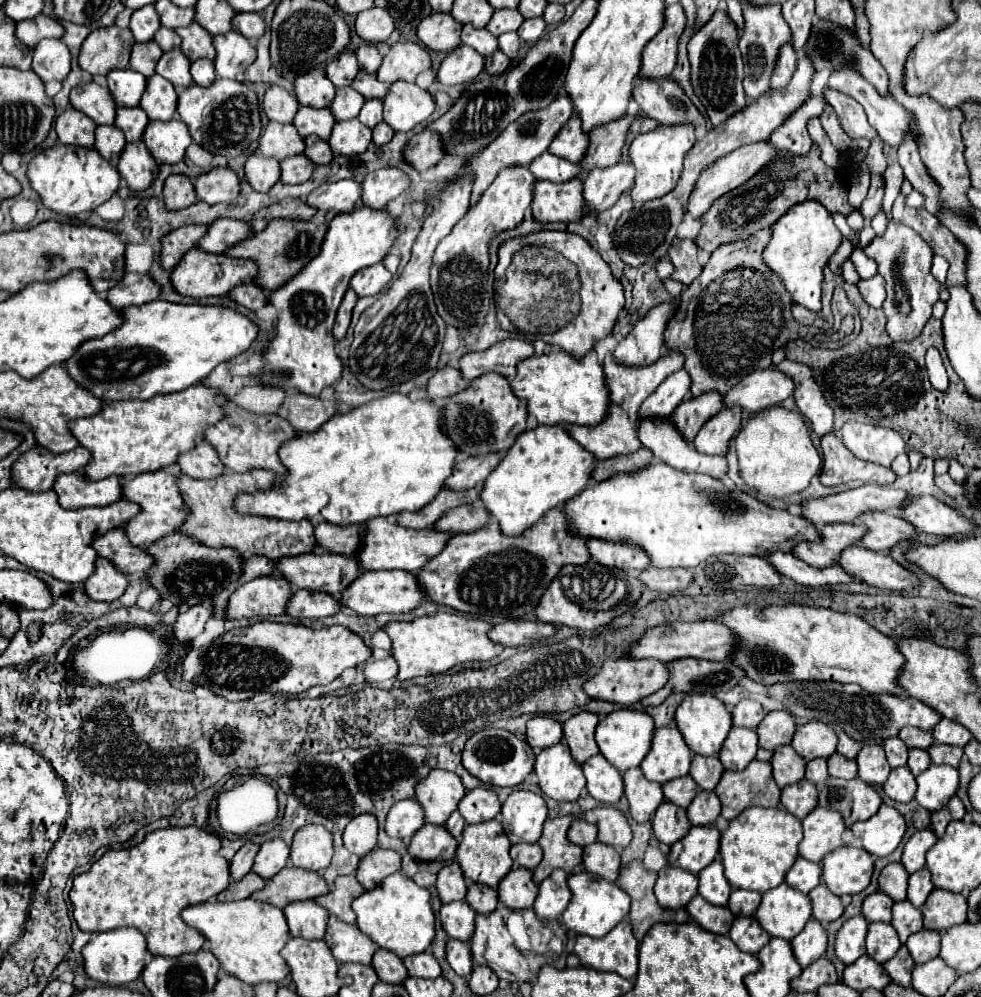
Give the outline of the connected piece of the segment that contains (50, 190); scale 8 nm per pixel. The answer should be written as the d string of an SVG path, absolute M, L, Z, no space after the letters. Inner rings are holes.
M55 144L41 150L27 166L27 178L31 188L39 194L43 206L51 208L63 216L79 216L83 212L93 212L97 206L107 202L119 188L117 168L99 156L95 148L83 146L63 146Z

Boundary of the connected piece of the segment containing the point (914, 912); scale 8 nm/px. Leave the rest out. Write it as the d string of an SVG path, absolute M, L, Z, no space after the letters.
M903 900L903 902L897 902L893 906L893 920L891 920L893 928L897 930L899 934L899 940L905 944L905 940L913 934L913 932L919 932L923 928L923 916L921 916L921 910L915 908L909 900Z

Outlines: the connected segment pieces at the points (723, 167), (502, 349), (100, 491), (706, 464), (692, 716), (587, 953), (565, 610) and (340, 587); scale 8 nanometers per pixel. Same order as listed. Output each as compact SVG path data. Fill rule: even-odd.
M767 142L747 144L745 148L737 148L737 152L731 152L729 156L723 156L721 160L717 160L717 164L711 164L709 168L705 168L705 172L701 172L701 176L699 176L699 180L697 180L697 184L695 184L693 192L691 192L691 196L689 196L689 206L687 206L685 212L691 214L691 216L695 216L695 218L703 216L703 214L711 208L713 200L717 200L717 198L721 198L723 194L727 194L727 192L735 190L737 186L745 184L755 172L759 172L759 170L761 170L765 164L769 164L775 156L777 156L777 150L771 148Z
M503 340L483 352L467 352L459 360L459 370L465 380L475 380L489 372L497 372L513 380L517 364L531 356L535 356L535 348L529 342Z
M83 472L63 474L55 480L53 490L59 496L59 504L69 510L107 506L121 500L121 476L109 476L109 480L87 482Z
M669 418L641 420L639 440L655 454L657 460L681 472L703 472L717 480L721 480L721 476L727 472L725 456L705 456L697 452L693 444L677 432Z
M711 694L685 696L675 712L675 722L687 746L701 756L719 754L731 730L731 714L725 704Z
M621 920L607 936L577 936L573 954L583 966L615 972L633 980L637 974L637 940L633 938L629 920Z
M559 578L551 582L537 606L537 618L541 622L549 622L555 626L573 626L589 632L609 626L617 616L621 616L621 608L607 612L599 610L593 614L593 610L585 610L577 602L571 602L559 584Z
M331 552L323 554L299 554L279 560L279 572L295 586L307 590L327 592L335 598L357 580L361 568L357 568L357 556L337 556Z

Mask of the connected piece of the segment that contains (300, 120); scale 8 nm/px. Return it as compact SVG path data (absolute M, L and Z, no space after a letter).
M305 106L305 108L299 108L299 112L297 112L295 120L293 120L293 126L297 128L301 138L307 138L307 136L315 134L315 136L319 136L323 140L329 140L333 124L335 124L335 118L329 112L329 108L317 110L317 108Z

